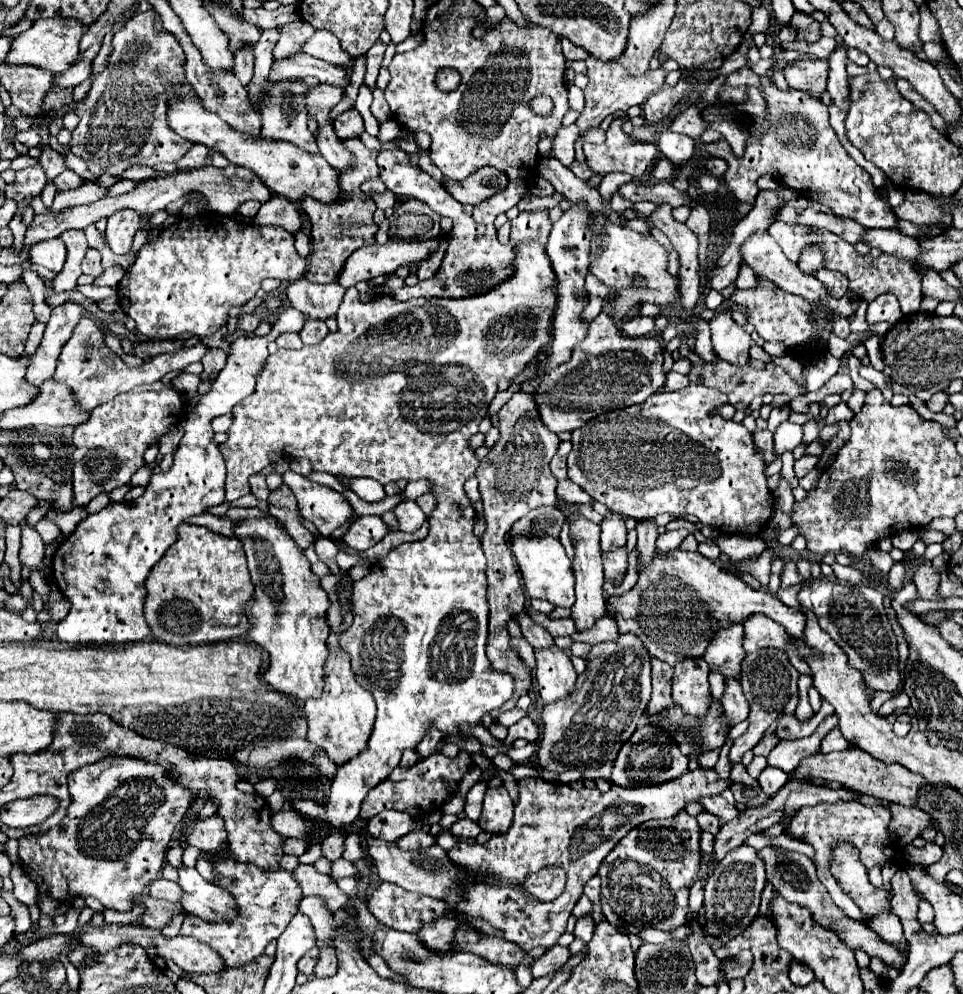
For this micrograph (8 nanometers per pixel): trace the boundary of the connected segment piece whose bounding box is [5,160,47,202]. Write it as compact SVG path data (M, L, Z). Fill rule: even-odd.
M37 160L37 164L27 166L23 170L15 172L15 182L7 184L5 192L9 198L13 198L15 202L19 202L21 198L31 198L35 194L39 194L47 184L47 176L45 176L45 168L41 166L41 162Z

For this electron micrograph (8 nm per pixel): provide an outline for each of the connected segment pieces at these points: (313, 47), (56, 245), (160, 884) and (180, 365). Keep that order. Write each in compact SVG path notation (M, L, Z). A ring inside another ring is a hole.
M317 30L311 40L307 40L307 44L303 46L303 52L337 66L345 66L351 60L351 56L347 56L347 52L341 48L341 42L325 30Z
M61 238L47 240L43 244L35 244L31 248L31 260L35 264L41 264L41 266L53 270L55 274L59 274L63 270L65 260L67 260L67 248Z
M159 878L159 880L155 880L155 884L151 884L149 896L163 898L163 900L169 900L169 902L181 902L183 888L177 882L169 882L165 878Z
M83 316L81 322L75 326L73 336L69 338L69 344L65 344L63 354L59 356L59 364L57 364L57 370L53 374L53 380L61 382L61 384L69 384L69 388L75 396L75 402L77 402L75 404L77 410L91 412L95 406L113 400L117 394L127 392L129 388L133 388L137 384L153 384L155 380L161 380L167 372L183 370L189 364L199 362L199 360L201 360L201 342L197 342L195 346L191 346L187 350L175 350L175 352L159 354L151 360L145 360L139 368L127 366L125 362L119 360L119 356L115 352L111 352L103 344L103 332L95 324L95 320ZM83 340L87 344L81 344Z

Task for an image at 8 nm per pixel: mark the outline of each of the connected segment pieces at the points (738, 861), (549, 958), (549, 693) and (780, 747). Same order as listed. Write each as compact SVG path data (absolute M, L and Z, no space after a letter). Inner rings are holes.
M747 844L737 846L727 852L727 856L717 864L713 876L705 886L705 916L707 920L723 920L725 922L725 940L717 946L723 946L731 936L739 934L755 916L761 900L761 890L765 884L765 862L759 858L759 852Z
M553 946L553 948L549 948L547 952L545 952L545 956L541 956L541 958L537 958L533 964L531 964L531 974L533 974L533 978L541 978L541 976L547 976L549 972L557 972L567 960L569 960L569 956L571 956L571 952L569 952L569 948L563 948L563 946Z
M547 648L535 652L537 670L535 678L539 684L539 696L543 704L565 700L577 682L577 672L569 656L559 648Z
M835 714L833 716L827 716L819 726L817 730L807 736L807 738L799 738L799 740L781 740L773 750L771 754L767 756L769 760L769 766L777 766L781 768L785 774L791 774L799 762L811 754L815 754L819 750L819 744L823 740L823 736L835 726L837 718Z

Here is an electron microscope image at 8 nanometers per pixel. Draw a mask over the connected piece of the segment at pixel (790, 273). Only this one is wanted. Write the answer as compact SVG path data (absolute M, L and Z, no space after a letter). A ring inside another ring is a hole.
M755 232L755 236L751 236L751 240L747 240L747 244L743 244L743 256L745 256L745 264L749 264L755 274L759 278L771 280L775 286L779 286L785 292L803 296L805 300L809 300L811 304L819 304L819 300L823 296L831 296L827 286L821 284L815 276L805 276L803 272L799 272L799 268L795 266L795 262L791 262L783 250L779 248L779 244L769 236L769 232Z

